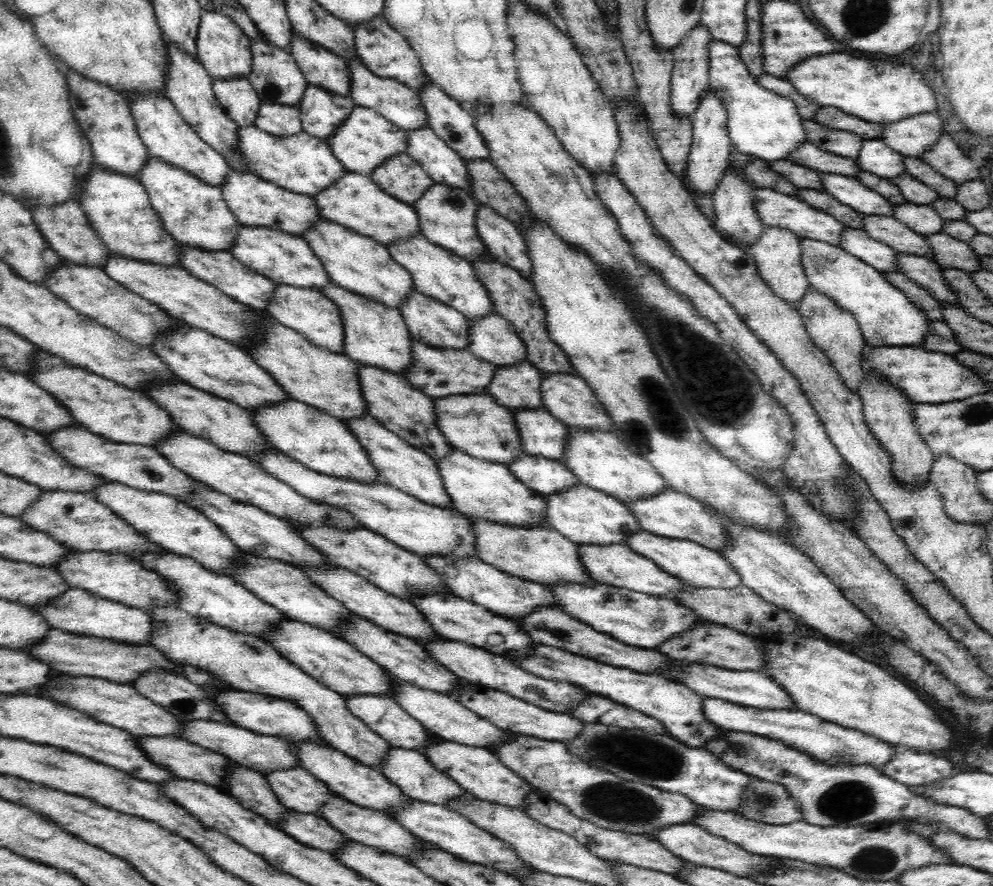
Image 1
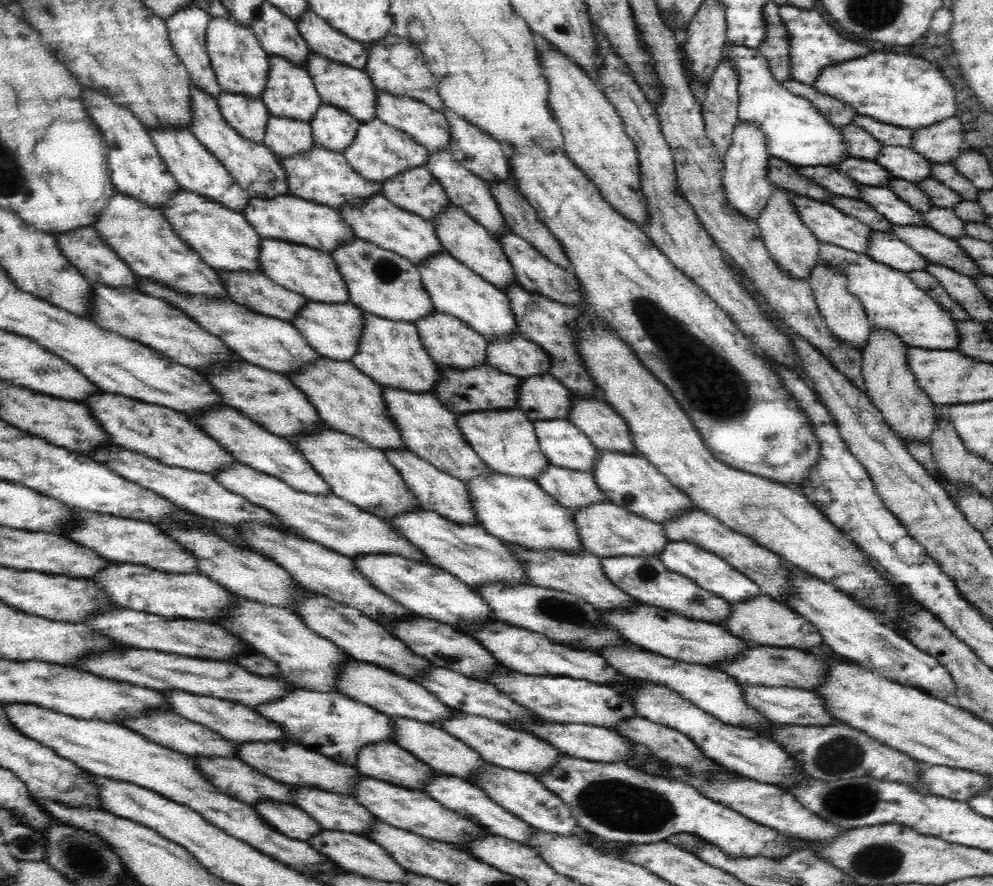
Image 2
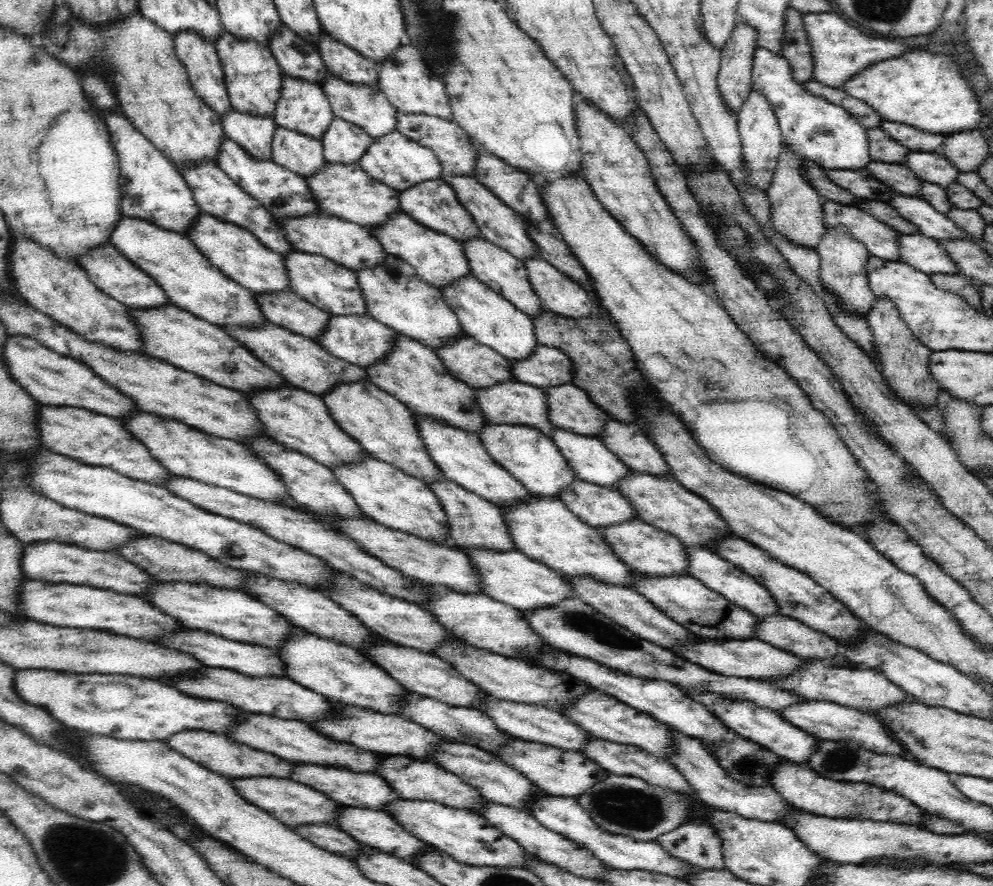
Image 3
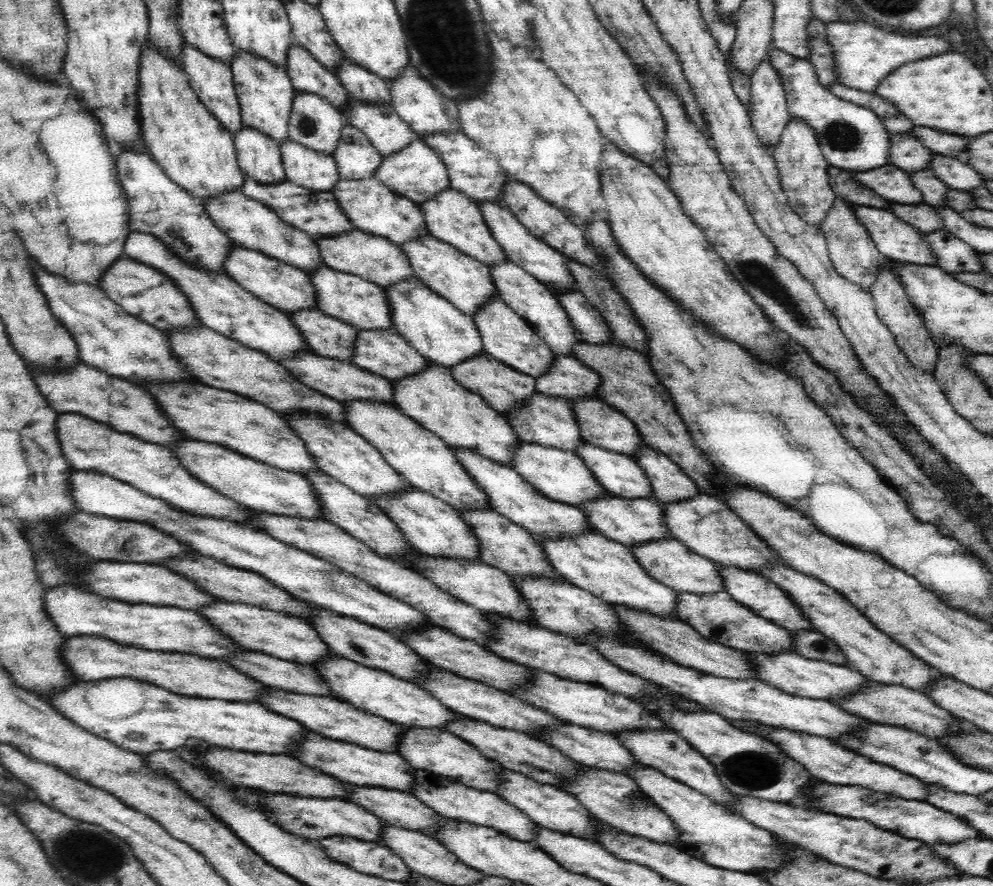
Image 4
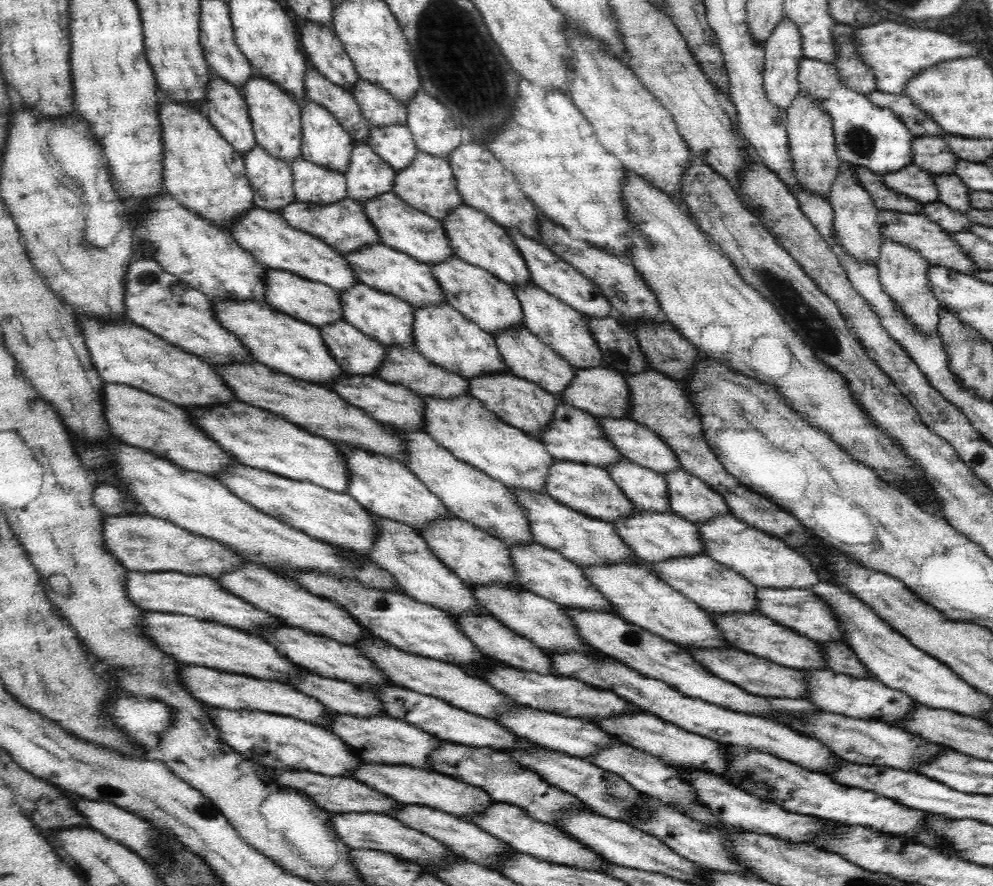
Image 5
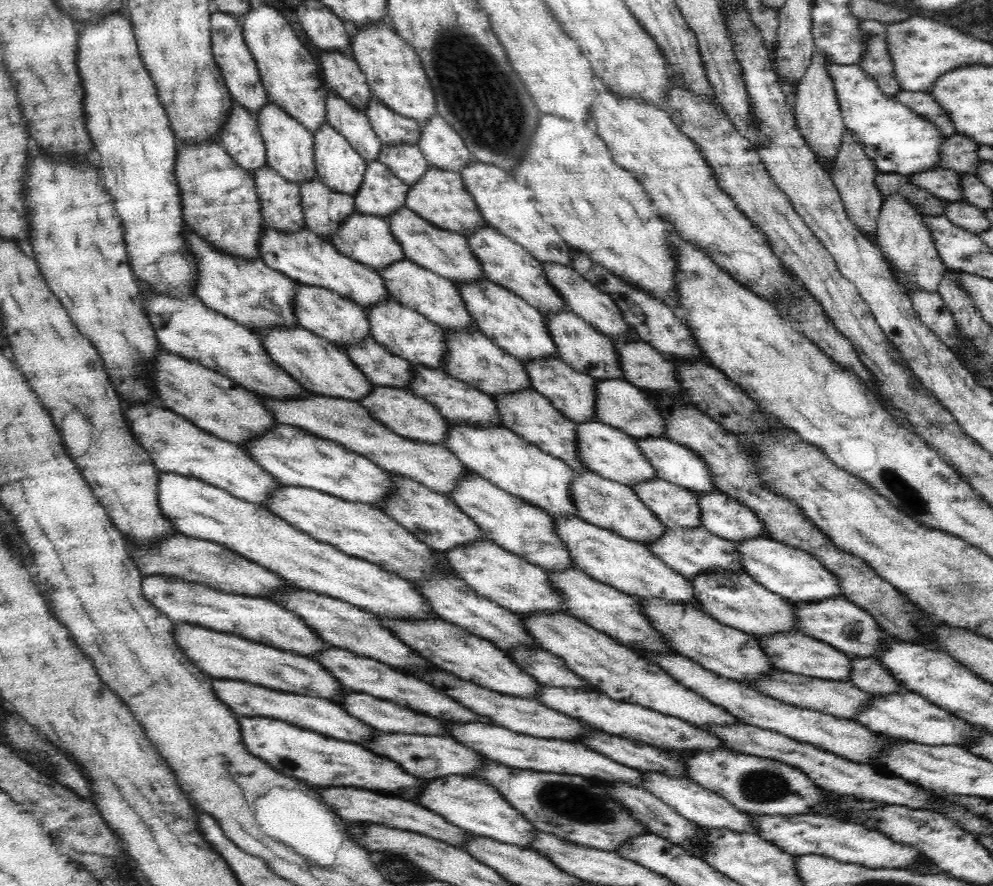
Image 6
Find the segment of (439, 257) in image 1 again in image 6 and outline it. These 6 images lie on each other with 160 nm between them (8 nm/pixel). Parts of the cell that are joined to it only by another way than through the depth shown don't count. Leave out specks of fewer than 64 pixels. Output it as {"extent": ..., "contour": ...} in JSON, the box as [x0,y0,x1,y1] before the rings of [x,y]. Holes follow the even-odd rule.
{"extent":[525,358,597,426],"contour":[[[558,358],[538,360],[538,362],[532,362],[532,364],[525,364],[525,369],[528,373],[529,380],[532,381],[533,389],[544,395],[552,403],[552,406],[556,407],[566,419],[574,422],[577,426],[586,424],[586,422],[597,421],[597,394],[595,391],[597,380],[595,378],[574,370],[570,365],[565,364]]]}

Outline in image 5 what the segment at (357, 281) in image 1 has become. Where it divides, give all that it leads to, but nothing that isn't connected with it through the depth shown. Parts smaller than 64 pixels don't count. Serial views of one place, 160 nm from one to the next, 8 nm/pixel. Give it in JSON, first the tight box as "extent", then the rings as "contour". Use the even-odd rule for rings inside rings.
{"extent":[413,305,510,381],"contour":[[[451,305],[416,309],[413,333],[416,339],[416,351],[421,356],[444,370],[460,375],[467,381],[484,375],[510,373],[496,347],[495,337],[480,330],[472,320],[465,318]]]}

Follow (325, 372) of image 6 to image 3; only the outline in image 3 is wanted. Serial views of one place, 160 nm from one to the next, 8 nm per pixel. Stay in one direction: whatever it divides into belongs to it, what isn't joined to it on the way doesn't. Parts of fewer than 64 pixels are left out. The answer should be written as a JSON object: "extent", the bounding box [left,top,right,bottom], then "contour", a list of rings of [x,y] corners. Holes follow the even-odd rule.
{"extent":[109,217,270,331],"contour":[[[122,217],[109,242],[164,289],[171,305],[225,331],[226,328],[260,330],[270,324],[262,315],[254,295],[222,274],[190,239],[144,219]]]}

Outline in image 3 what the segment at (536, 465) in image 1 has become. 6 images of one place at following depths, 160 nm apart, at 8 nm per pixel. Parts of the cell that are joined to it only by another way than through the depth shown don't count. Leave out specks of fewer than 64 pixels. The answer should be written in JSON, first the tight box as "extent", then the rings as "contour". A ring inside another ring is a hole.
{"extent":[559,479,639,529],"contour":[[[578,479],[559,498],[576,516],[595,529],[605,529],[639,519],[630,501],[616,488],[602,487]]]}

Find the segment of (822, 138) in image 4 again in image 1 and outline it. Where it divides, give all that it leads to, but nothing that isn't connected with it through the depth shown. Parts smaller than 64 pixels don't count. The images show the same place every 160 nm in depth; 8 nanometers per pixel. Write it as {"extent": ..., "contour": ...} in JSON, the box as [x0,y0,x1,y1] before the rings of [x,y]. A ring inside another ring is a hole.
{"extent":[708,41,809,163],"contour":[[[712,41],[709,44],[708,74],[710,89],[725,104],[729,140],[735,152],[754,155],[773,163],[787,159],[800,145],[809,143],[803,127],[804,118],[799,115],[797,106],[789,98],[758,84],[741,60],[739,47]]]}

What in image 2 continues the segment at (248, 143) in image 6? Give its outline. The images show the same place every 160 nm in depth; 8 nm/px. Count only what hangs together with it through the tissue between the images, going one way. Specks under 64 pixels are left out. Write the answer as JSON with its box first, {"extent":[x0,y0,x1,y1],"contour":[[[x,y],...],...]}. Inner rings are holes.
{"extent":[165,5,222,100],"contour":[[[188,5],[185,9],[173,14],[165,23],[169,30],[169,41],[173,46],[173,51],[187,68],[192,86],[208,92],[217,100],[222,90],[220,85],[218,85],[217,76],[207,49],[206,31],[209,19],[210,14],[206,13],[203,9],[195,5]]]}

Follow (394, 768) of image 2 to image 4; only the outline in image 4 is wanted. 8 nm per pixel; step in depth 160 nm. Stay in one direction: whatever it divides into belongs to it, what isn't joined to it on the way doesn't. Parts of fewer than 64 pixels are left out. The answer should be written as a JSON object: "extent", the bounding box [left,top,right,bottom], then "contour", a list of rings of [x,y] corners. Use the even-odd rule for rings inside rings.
{"extent":[412,769,540,843],"contour":[[[416,769],[416,788],[414,788],[412,795],[445,818],[466,822],[474,826],[492,828],[498,834],[504,834],[504,837],[517,842],[535,843],[538,832],[540,832],[540,826],[532,822],[520,809],[512,806],[498,794],[473,790],[459,784],[459,782],[435,776],[424,770]]]}

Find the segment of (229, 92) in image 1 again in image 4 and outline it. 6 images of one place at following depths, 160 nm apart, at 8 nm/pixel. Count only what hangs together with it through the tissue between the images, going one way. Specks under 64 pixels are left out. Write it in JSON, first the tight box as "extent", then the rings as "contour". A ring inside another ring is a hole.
{"extent":[233,127,287,187],"contour":[[[244,127],[233,137],[237,161],[244,175],[262,187],[279,185],[287,179],[280,144],[252,127]]]}

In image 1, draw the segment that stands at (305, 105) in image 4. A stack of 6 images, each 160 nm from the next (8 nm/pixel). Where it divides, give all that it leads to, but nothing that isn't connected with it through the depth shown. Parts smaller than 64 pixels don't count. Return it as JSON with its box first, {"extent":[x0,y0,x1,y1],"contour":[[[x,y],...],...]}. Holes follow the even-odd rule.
{"extent":[249,41,308,108],"contour":[[[262,41],[251,44],[251,54],[253,54],[253,63],[251,64],[251,73],[249,82],[256,89],[262,103],[280,103],[299,108],[301,98],[307,89],[308,81],[304,73],[297,65],[296,59],[284,50]]]}

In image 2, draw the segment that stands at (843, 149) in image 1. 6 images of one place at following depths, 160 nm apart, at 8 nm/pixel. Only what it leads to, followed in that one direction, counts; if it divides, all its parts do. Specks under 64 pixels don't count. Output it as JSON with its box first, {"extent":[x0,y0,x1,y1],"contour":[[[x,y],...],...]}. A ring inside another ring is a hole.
{"extent":[841,124,886,161],"contour":[[[852,124],[841,127],[841,133],[845,140],[847,152],[857,159],[874,161],[879,157],[881,150],[886,147],[861,126]]]}

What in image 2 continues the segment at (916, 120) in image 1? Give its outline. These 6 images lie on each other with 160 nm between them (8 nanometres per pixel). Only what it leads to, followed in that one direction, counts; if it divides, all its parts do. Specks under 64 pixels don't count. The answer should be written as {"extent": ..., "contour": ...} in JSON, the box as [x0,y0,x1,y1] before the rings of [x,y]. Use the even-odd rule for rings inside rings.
{"extent":[913,118,970,164],"contour":[[[956,118],[916,129],[913,149],[936,164],[953,164],[962,153],[970,151],[965,142],[964,126]]]}

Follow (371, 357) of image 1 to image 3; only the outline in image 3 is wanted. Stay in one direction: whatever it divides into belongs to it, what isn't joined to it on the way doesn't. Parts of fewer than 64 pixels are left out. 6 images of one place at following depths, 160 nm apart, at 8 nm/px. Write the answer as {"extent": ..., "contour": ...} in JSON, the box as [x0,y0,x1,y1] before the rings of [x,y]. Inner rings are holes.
{"extent":[365,335,489,434],"contour":[[[402,335],[395,339],[396,348],[384,362],[365,368],[370,382],[404,403],[414,417],[430,418],[468,434],[479,434],[489,425],[486,416],[478,408],[475,390],[452,376],[437,352]]]}

